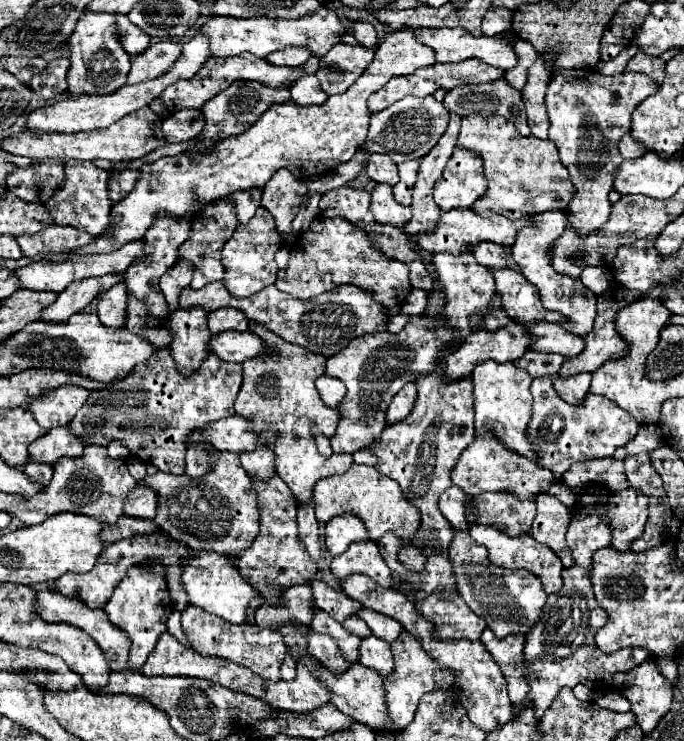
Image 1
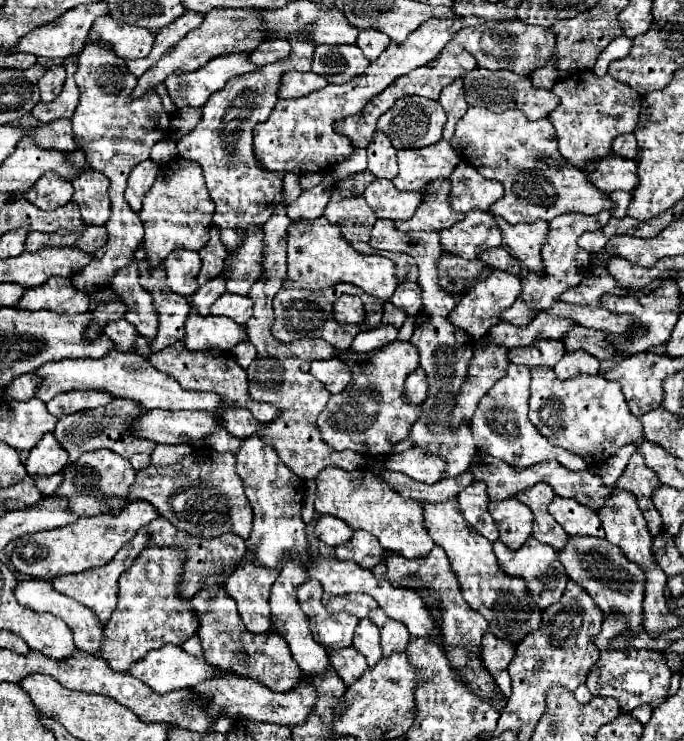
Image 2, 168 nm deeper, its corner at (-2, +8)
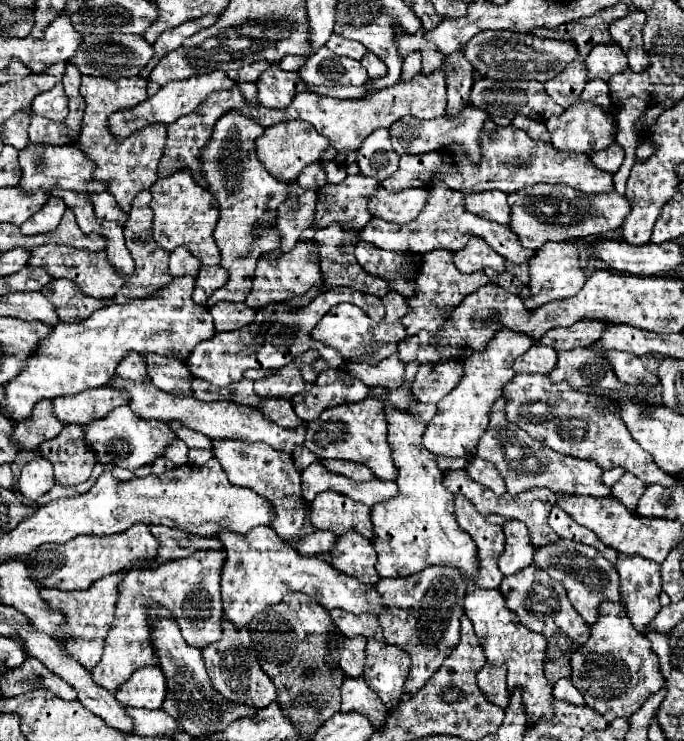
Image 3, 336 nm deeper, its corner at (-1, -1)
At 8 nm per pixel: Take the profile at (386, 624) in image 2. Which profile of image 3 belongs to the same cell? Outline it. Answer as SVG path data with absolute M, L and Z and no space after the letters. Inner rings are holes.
M376 639L368 641L364 679L368 687L382 699L388 713L396 711L402 701L404 683L410 671L410 657L404 655L400 647L378 643Z

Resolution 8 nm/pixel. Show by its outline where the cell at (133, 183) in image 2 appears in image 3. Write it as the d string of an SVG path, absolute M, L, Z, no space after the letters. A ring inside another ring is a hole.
M140 191L140 195L136 195L136 199L132 201L132 209L130 209L130 219L124 225L124 237L126 237L126 247L134 259L134 273L130 275L130 279L126 281L126 285L116 293L116 301L118 303L126 303L128 301L128 293L154 293L160 291L160 287L164 283L168 283L172 279L170 271L168 271L168 257L170 253L160 249L152 237L152 209L150 209L150 191Z

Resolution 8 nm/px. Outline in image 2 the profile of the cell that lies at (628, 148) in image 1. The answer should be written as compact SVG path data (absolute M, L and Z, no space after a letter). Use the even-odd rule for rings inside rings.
M621 134L613 142L613 152L623 158L635 158L637 154L637 140L633 134Z

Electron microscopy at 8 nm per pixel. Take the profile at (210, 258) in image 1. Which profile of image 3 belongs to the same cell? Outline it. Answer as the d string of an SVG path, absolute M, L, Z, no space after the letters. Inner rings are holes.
M202 265L200 275L198 275L198 283L196 283L196 289L194 289L194 295L192 295L194 303L206 307L208 297L210 297L216 289L224 287L226 281L228 281L228 271L226 271L224 267L220 267L220 265L214 265L214 267Z

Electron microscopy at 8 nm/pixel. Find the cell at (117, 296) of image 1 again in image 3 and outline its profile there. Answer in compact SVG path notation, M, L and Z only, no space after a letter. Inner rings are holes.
M128 355L126 359L122 359L122 363L116 367L116 375L132 381L148 381L146 363L140 355Z

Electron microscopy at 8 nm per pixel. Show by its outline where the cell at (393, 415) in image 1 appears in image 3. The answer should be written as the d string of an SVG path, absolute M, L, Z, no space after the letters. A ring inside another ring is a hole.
M444 361L436 365L420 367L414 381L412 393L422 403L438 403L448 395L464 377L464 361Z

